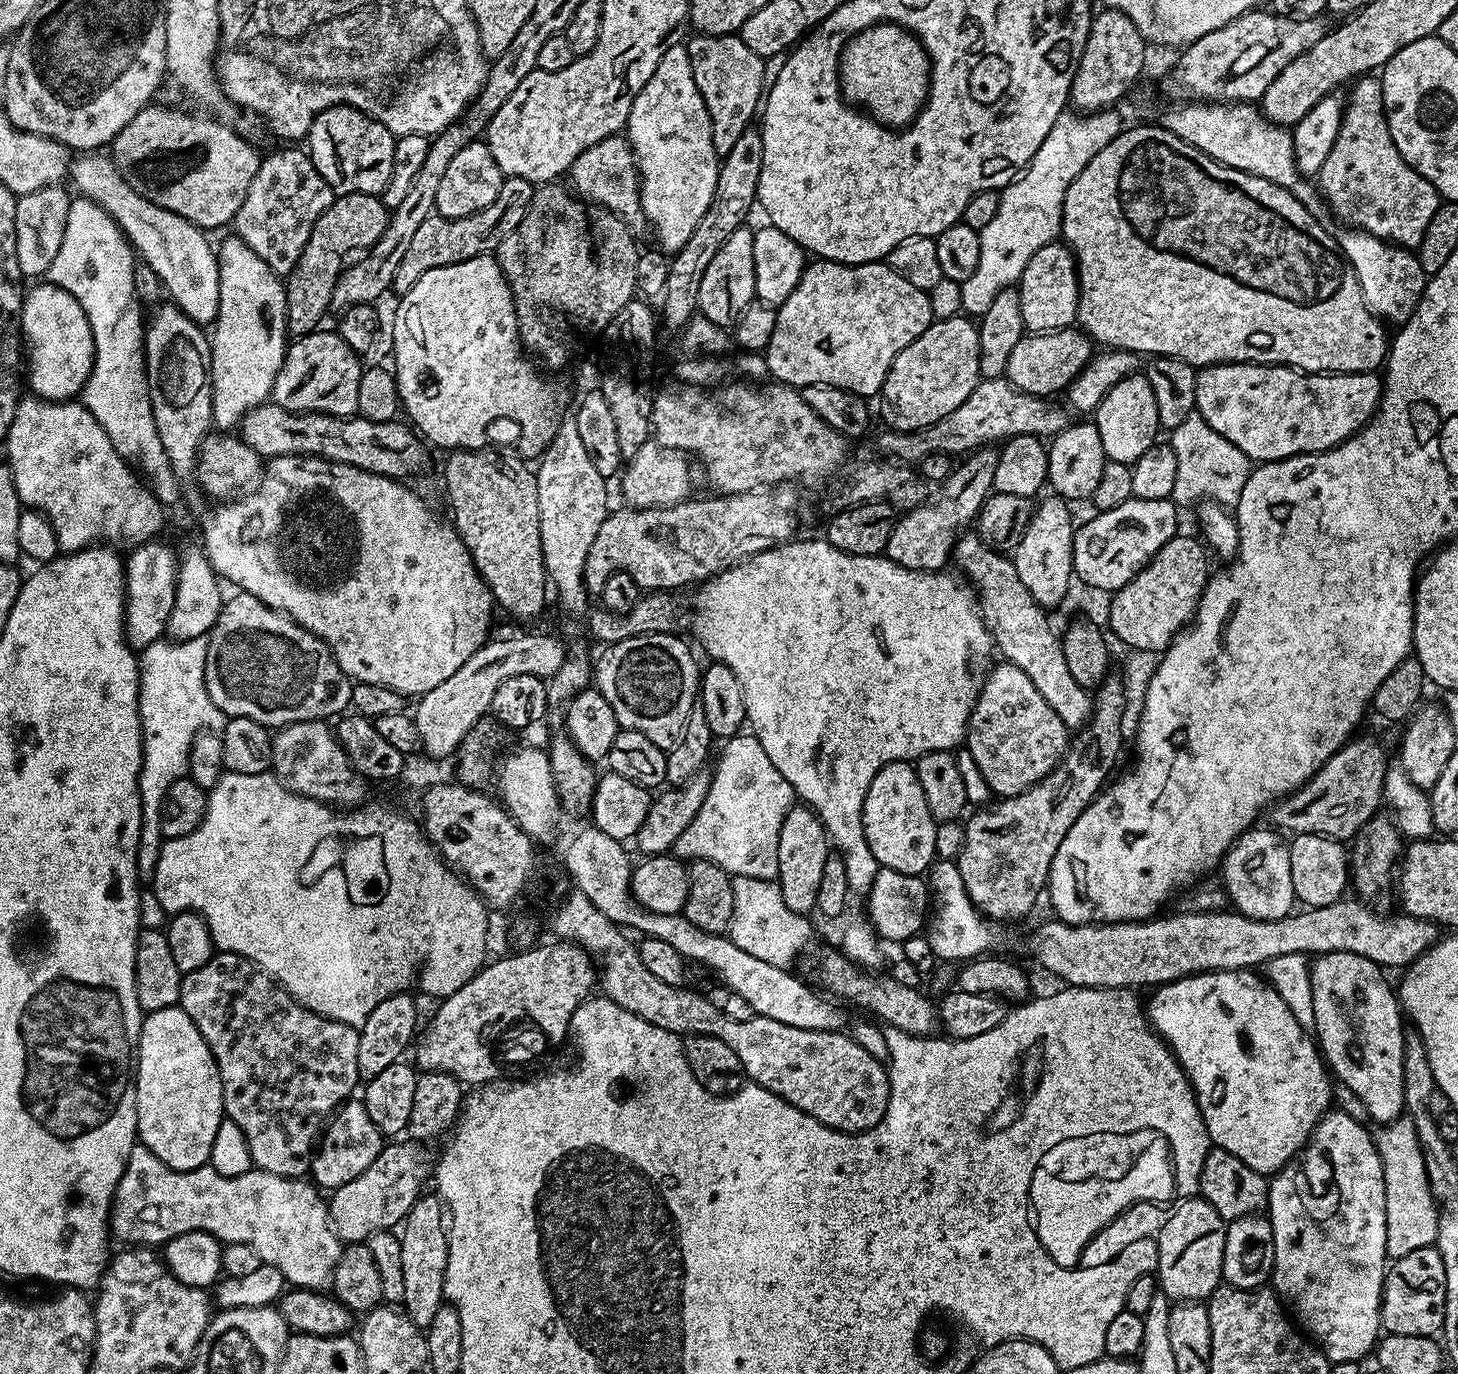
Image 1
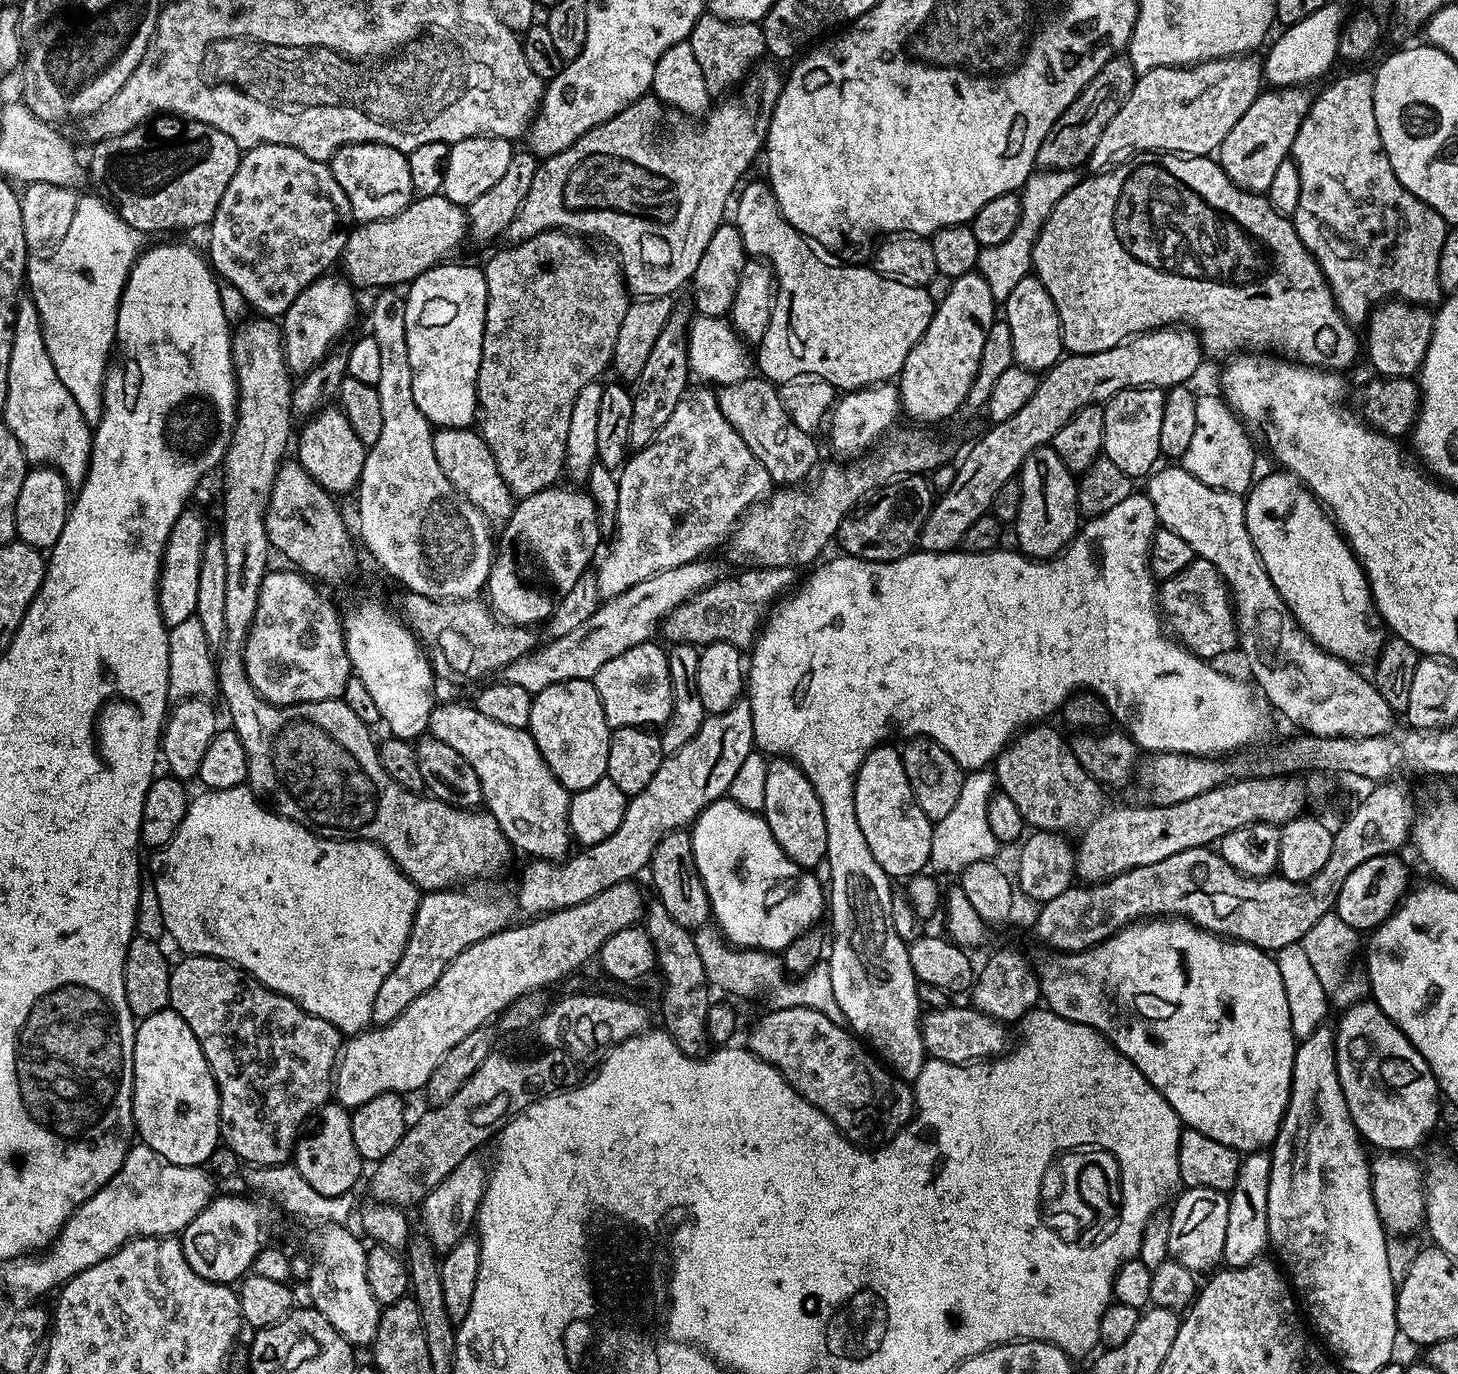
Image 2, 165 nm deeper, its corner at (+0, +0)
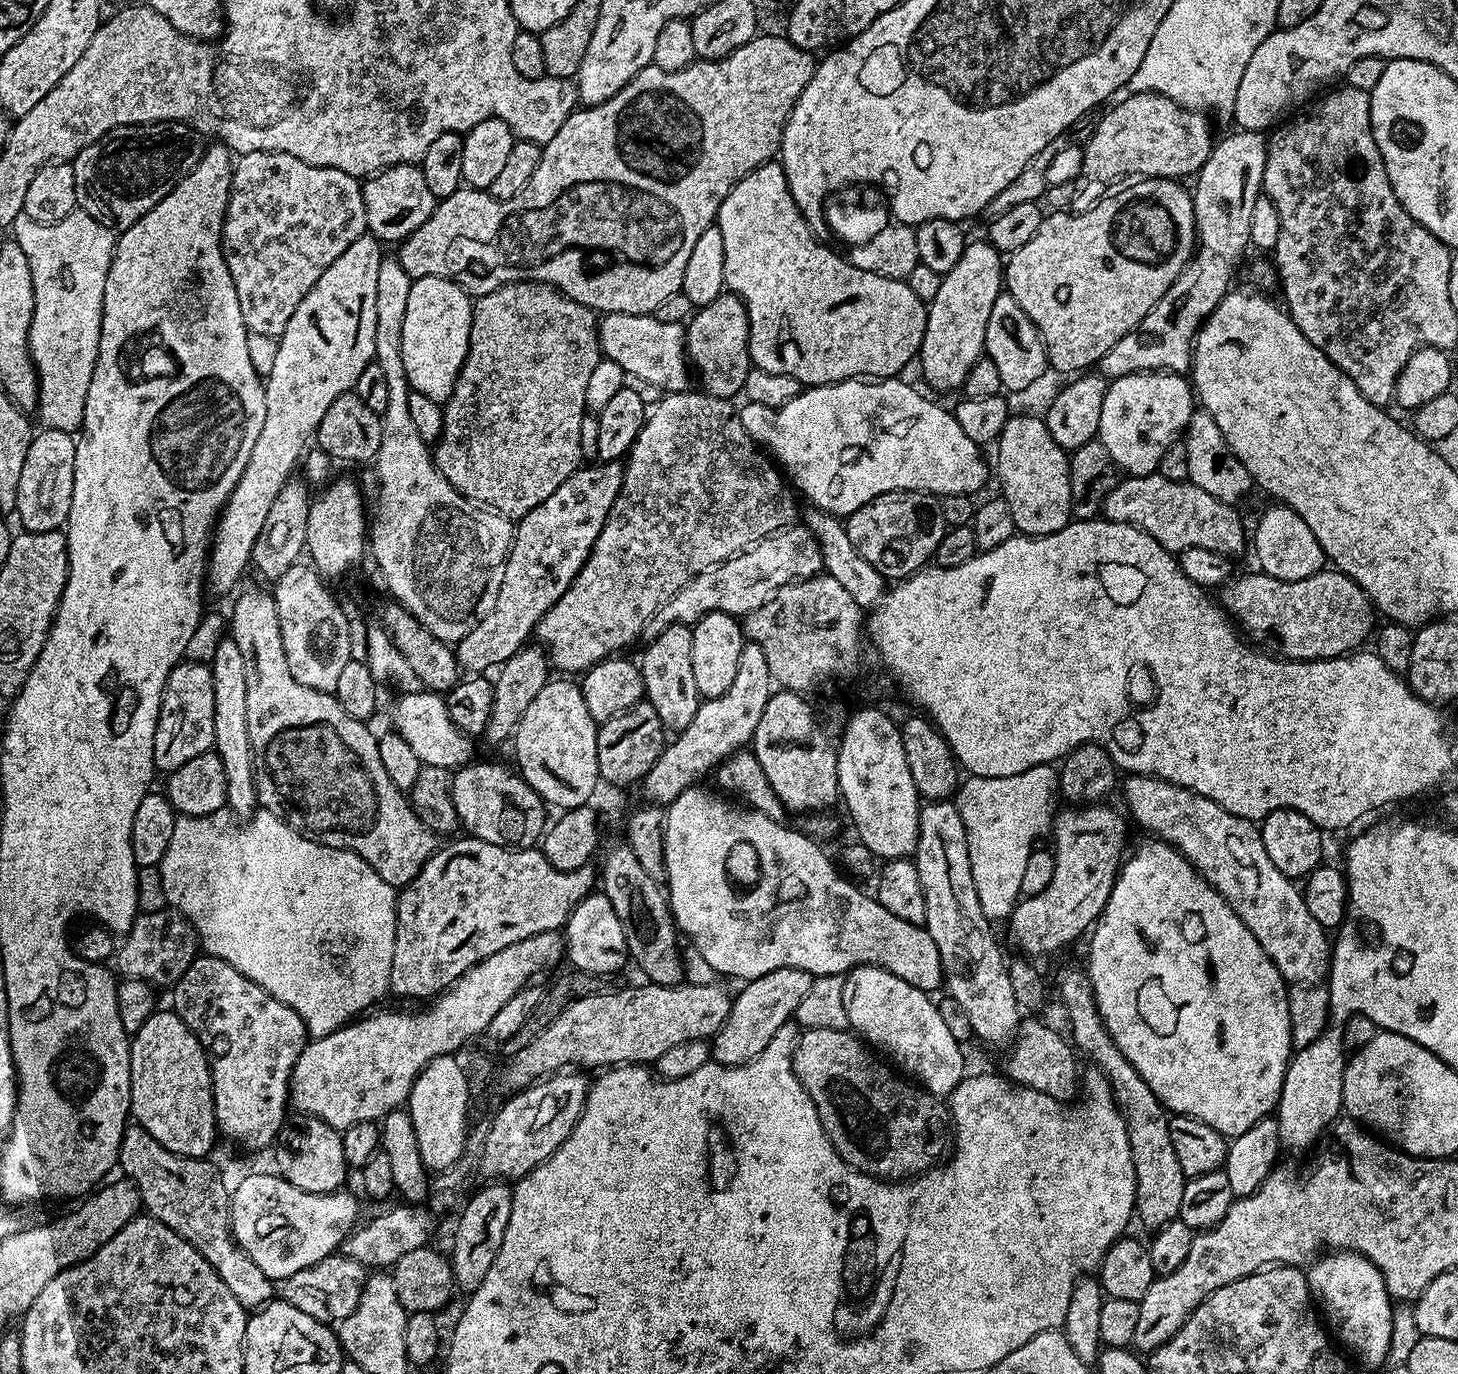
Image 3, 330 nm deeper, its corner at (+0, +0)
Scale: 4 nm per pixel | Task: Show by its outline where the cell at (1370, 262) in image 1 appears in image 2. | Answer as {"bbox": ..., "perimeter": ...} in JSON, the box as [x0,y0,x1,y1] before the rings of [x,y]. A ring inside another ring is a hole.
{"bbox":[1366,300,1434,378],"perimeter":[[[1386,300],[1382,304],[1377,304],[1372,310],[1372,315],[1366,321],[1368,328],[1368,344],[1366,340],[1366,352],[1368,348],[1368,360],[1372,363],[1372,368],[1377,377],[1380,378],[1402,378],[1403,376],[1412,378],[1417,375],[1426,358],[1426,350],[1430,346],[1430,338],[1434,330],[1434,316],[1425,305],[1409,304],[1406,300]]]}

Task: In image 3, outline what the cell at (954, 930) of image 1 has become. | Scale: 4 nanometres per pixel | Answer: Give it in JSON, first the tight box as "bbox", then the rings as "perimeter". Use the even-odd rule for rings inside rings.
{"bbox":[1086,838,1294,1138],"perimeter":[[[1148,838],[1145,844],[1131,849],[1130,855],[1123,861],[1116,874],[1114,890],[1110,890],[1110,898],[1102,910],[1102,914],[1091,929],[1092,945],[1088,948],[1088,968],[1086,975],[1092,987],[1092,996],[1096,1000],[1096,1009],[1118,1050],[1142,1074],[1146,1086],[1154,1090],[1161,1104],[1169,1113],[1178,1116],[1191,1116],[1193,1120],[1202,1122],[1214,1130],[1218,1130],[1225,1138],[1233,1138],[1246,1133],[1260,1119],[1271,1117],[1277,1111],[1282,1094],[1283,1080],[1288,1065],[1294,1055],[1292,1047],[1292,1031],[1290,1030],[1290,1006],[1288,1005],[1289,985],[1278,974],[1278,966],[1270,962],[1266,950],[1246,930],[1246,926],[1234,914],[1234,910],[1223,900],[1216,889],[1210,887],[1204,877],[1197,872],[1189,860],[1185,860],[1181,852],[1162,840]]]}

